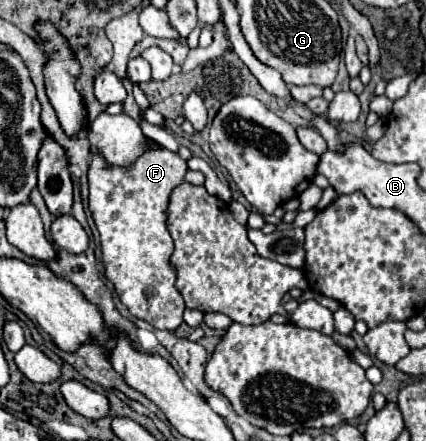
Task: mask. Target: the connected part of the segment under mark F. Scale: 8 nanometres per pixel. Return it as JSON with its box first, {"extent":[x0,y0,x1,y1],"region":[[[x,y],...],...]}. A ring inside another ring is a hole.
{"extent":[88,142,188,330],"region":[[[150,142],[146,152],[138,156],[138,160],[130,168],[118,168],[106,164],[104,156],[92,148],[90,150],[90,168],[88,168],[88,208],[92,212],[94,224],[100,232],[100,244],[102,244],[102,264],[106,278],[114,284],[114,290],[118,292],[120,302],[128,308],[128,312],[140,320],[150,322],[158,330],[176,330],[182,324],[182,312],[184,312],[184,300],[180,292],[174,288],[176,282],[176,270],[170,264],[170,256],[174,252],[172,236],[166,228],[168,220],[168,202],[170,192],[184,182],[188,166],[186,160],[182,160],[178,154],[158,146],[156,142]]]}

